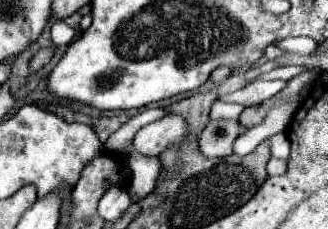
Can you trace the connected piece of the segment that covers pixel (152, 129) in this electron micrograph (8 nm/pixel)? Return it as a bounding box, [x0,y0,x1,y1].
[133,114,189,156]

